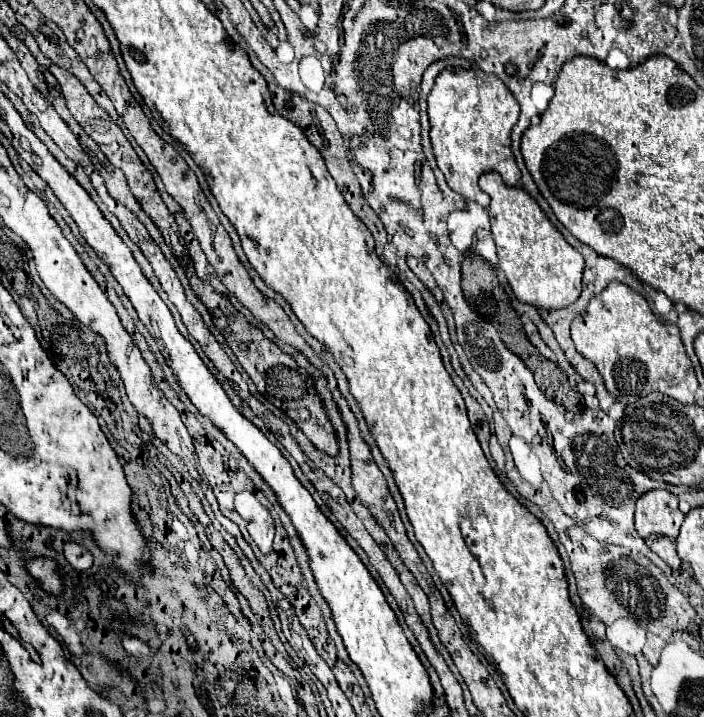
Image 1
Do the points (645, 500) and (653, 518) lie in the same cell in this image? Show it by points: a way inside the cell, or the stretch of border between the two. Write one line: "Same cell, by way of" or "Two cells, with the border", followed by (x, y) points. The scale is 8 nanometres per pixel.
Same cell, by way of (651, 507)

